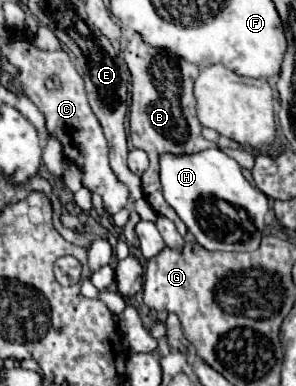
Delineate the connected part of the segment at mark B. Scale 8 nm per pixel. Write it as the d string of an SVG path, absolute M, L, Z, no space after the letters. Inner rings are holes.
M133 34L131 42L127 44L123 58L131 72L133 82L133 94L131 94L131 142L135 148L141 148L149 156L149 168L143 174L143 194L145 200L151 204L151 208L173 220L179 234L187 234L187 226L179 220L175 210L165 202L159 182L159 154L173 152L173 154L193 154L201 152L205 148L211 148L211 142L207 142L201 136L201 124L195 110L195 96L193 96L193 84L199 76L199 68L195 64L189 64L181 58L171 56L165 50L147 46L139 34Z

